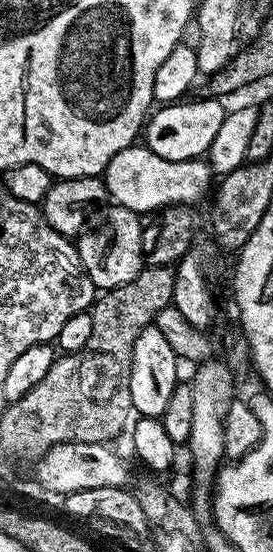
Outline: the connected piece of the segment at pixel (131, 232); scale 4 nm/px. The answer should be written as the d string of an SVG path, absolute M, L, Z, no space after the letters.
M116 203L110 204L104 213L105 225L82 232L75 241L81 266L87 271L97 291L123 287L123 283L131 283L131 279L135 279L146 268L141 234L143 221L139 214Z

